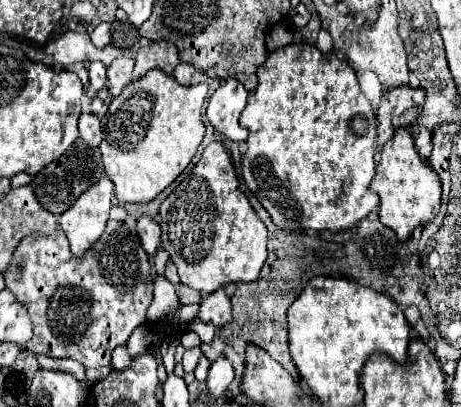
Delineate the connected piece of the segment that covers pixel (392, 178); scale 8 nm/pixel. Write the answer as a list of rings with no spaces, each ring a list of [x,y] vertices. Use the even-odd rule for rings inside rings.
[[[398,127],[394,137],[382,147],[380,163],[376,165],[376,177],[372,181],[372,191],[378,193],[378,217],[390,227],[400,241],[406,241],[418,225],[426,225],[434,219],[440,209],[440,177],[430,165],[418,155],[414,139],[408,129]]]

